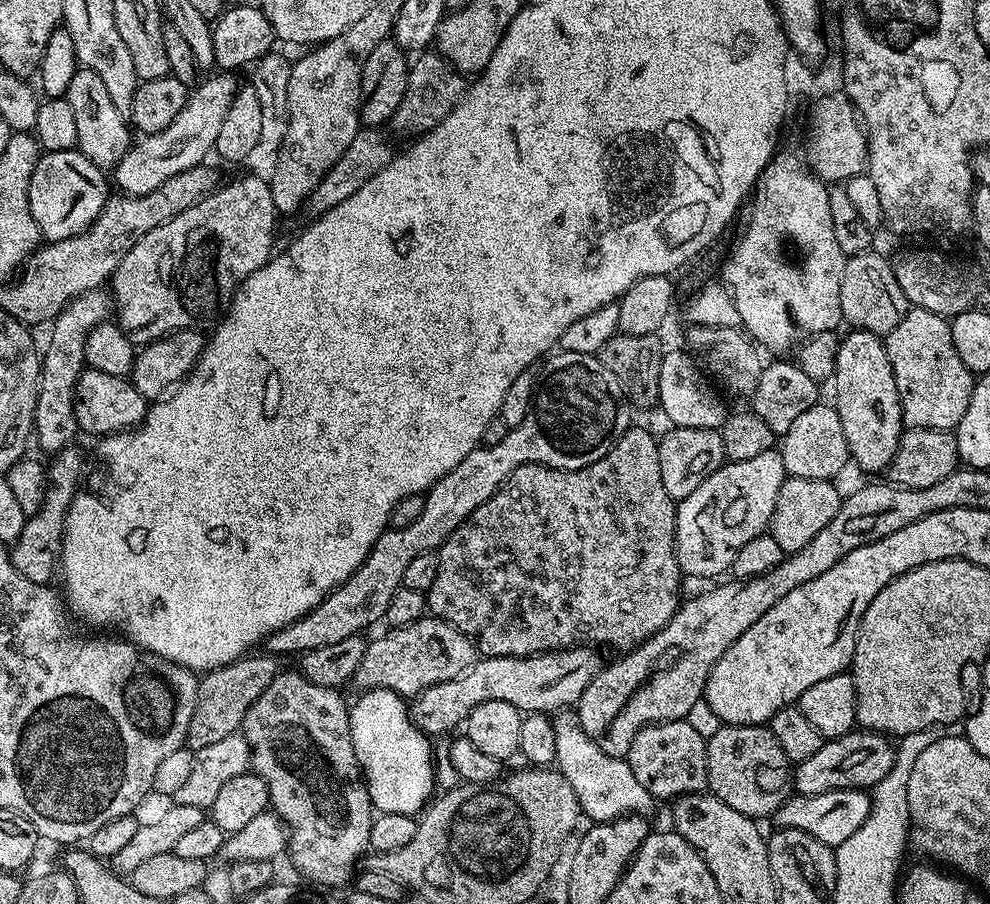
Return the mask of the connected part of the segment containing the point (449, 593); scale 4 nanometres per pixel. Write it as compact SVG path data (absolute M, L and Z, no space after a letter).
M629 426L606 455L590 466L574 470L551 468L545 464L523 464L510 474L510 478L478 510L474 510L450 534L445 544L438 549L438 578L427 592L427 611L437 620L453 624L459 632L474 638L481 657L486 656L536 656L539 652L559 652L561 648L577 646L601 646L613 644L619 650L631 650L641 644L670 622L682 603L680 580L682 573L676 557L676 505L677 501L666 494L662 486L662 466L658 466L657 437L651 436L644 428Z

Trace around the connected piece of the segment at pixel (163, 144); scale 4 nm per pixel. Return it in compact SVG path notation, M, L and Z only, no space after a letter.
M220 72L216 75L204 82L202 80L189 93L186 106L166 129L158 134L143 135L133 143L112 172L121 193L130 196L148 194L174 175L199 167L205 161L203 159L211 155L222 130L222 121L238 91L233 73Z

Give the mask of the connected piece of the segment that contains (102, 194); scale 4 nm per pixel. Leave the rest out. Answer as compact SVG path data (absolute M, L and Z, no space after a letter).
M78 150L41 155L38 166L34 166L34 174L30 174L28 197L30 214L34 214L34 222L38 222L45 241L74 238L74 234L82 234L94 223L110 199L104 176L102 169Z

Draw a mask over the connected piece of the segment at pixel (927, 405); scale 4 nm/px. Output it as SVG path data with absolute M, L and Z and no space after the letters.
M909 307L902 322L898 322L898 326L894 326L894 330L884 340L884 349L894 370L894 382L898 386L905 425L908 428L955 429L970 406L974 374L966 366L962 366L962 358L958 358L958 350L954 350L949 321L929 308Z

